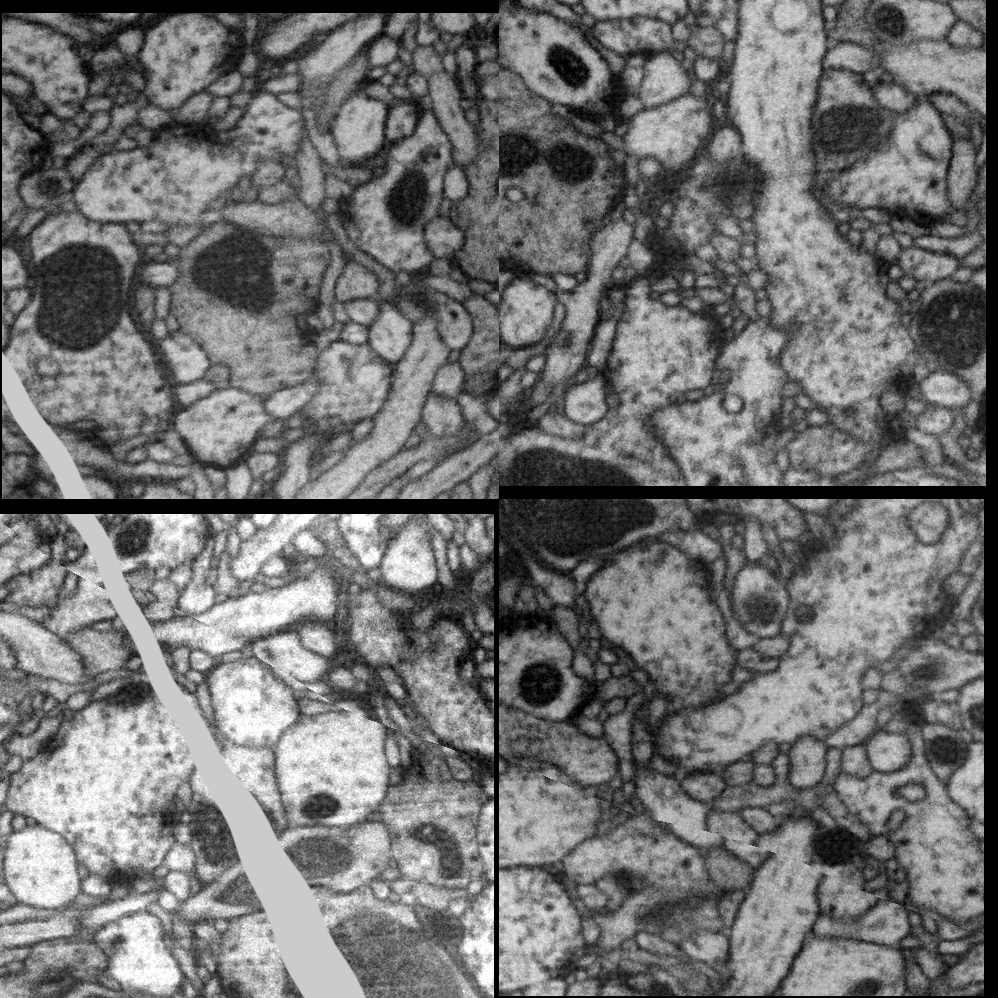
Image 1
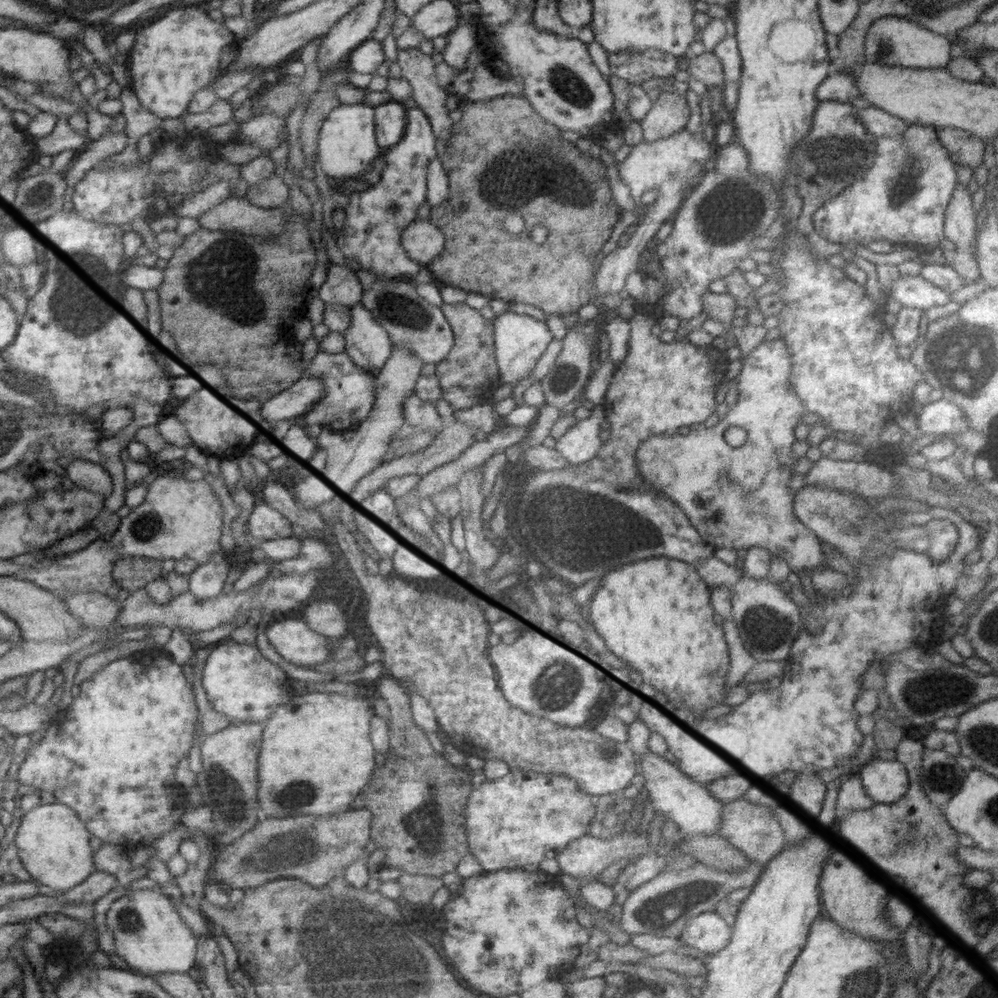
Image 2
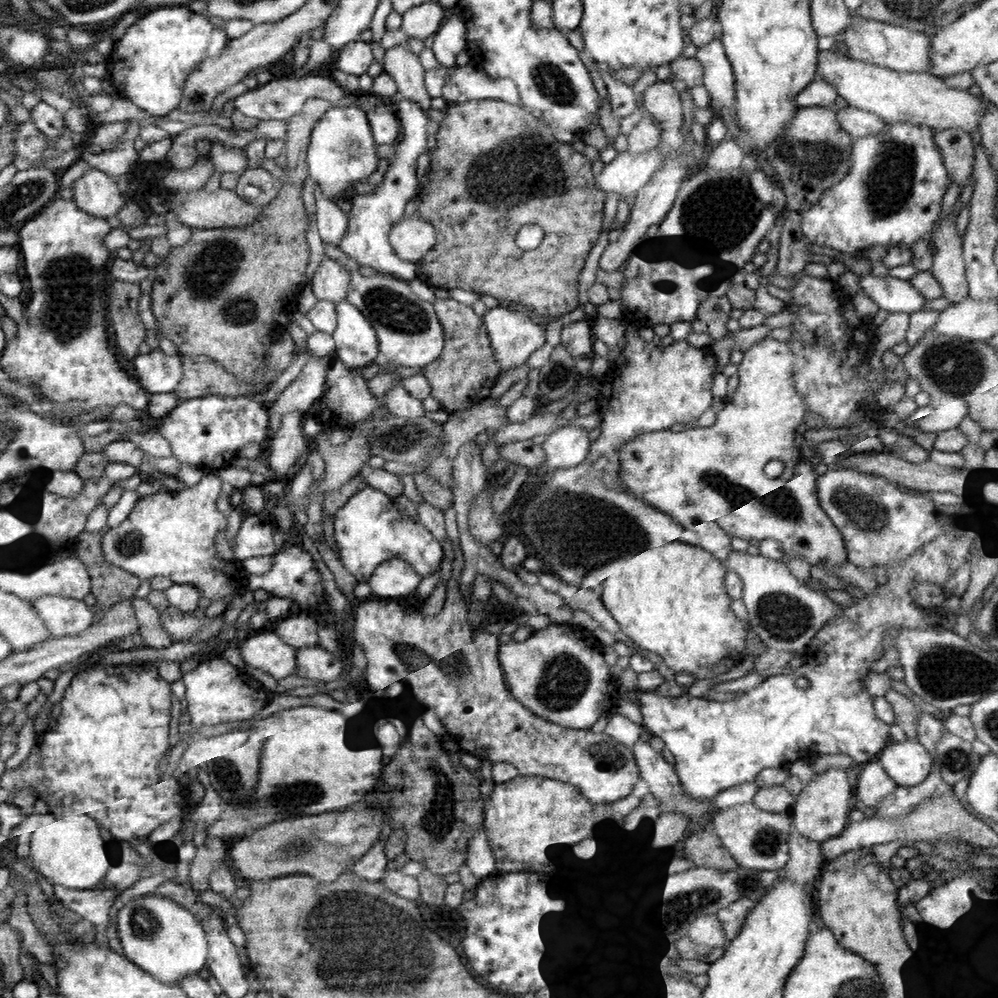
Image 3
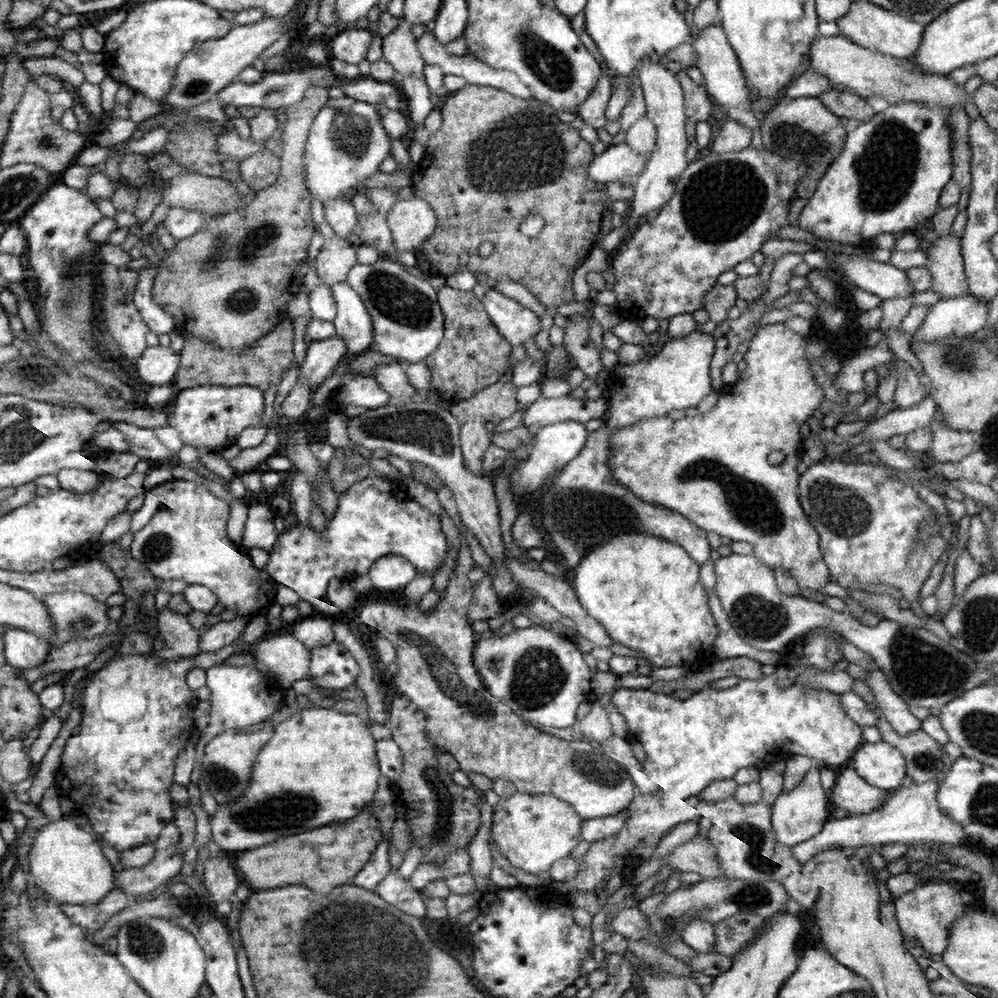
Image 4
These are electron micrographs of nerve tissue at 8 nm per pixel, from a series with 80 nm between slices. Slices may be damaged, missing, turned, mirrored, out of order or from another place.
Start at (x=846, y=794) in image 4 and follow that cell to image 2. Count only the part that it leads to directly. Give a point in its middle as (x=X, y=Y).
(x=852, y=796)

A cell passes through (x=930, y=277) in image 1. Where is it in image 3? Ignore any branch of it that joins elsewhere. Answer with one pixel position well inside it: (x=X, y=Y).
(x=898, y=296)

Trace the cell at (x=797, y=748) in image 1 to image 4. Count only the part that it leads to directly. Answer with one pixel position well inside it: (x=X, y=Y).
(x=797, y=816)

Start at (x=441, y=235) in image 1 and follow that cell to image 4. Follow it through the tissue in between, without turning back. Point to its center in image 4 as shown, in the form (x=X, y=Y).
(x=412, y=222)

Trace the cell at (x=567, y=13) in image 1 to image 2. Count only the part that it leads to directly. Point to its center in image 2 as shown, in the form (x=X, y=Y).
(x=545, y=15)

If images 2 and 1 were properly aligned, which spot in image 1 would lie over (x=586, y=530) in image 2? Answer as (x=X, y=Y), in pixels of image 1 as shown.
(x=582, y=509)

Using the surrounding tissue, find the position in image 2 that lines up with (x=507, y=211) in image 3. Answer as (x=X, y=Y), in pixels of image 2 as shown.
(x=516, y=209)

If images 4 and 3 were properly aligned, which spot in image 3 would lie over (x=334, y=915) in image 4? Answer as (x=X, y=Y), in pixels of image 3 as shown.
(x=335, y=903)

